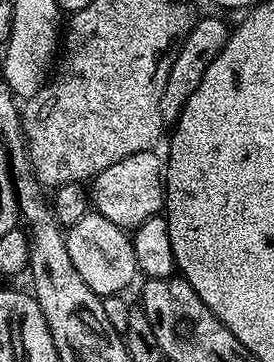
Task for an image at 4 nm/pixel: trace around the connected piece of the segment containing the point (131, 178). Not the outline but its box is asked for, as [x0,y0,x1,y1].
[91,150,165,229]

